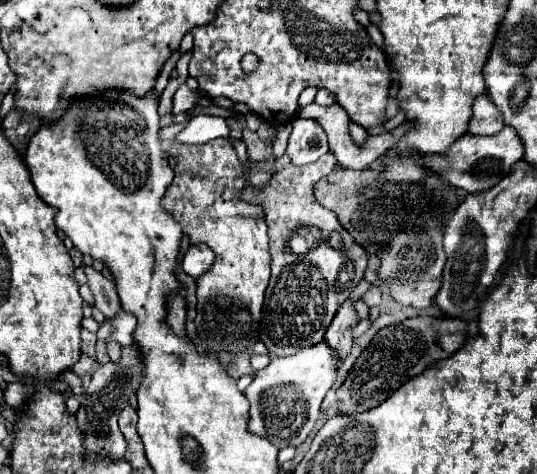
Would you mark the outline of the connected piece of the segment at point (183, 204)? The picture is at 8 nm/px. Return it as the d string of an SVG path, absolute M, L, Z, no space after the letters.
M214 139L204 145L174 145L166 151L166 157L176 157L174 167L174 181L162 197L162 207L170 211L170 215L182 225L182 231L190 237L190 241L206 243L216 251L216 267L208 271L208 275L200 275L196 281L196 333L198 333L198 351L214 355L230 377L240 379L242 375L254 375L250 367L250 357L254 345L260 341L260 319L262 319L262 305L264 305L264 291L270 281L270 241L264 223L264 211L250 203L238 199L242 187L252 183L252 187L262 187L268 181L270 171L262 171L250 165L250 175L242 173L242 165L236 157L236 151L228 139Z

